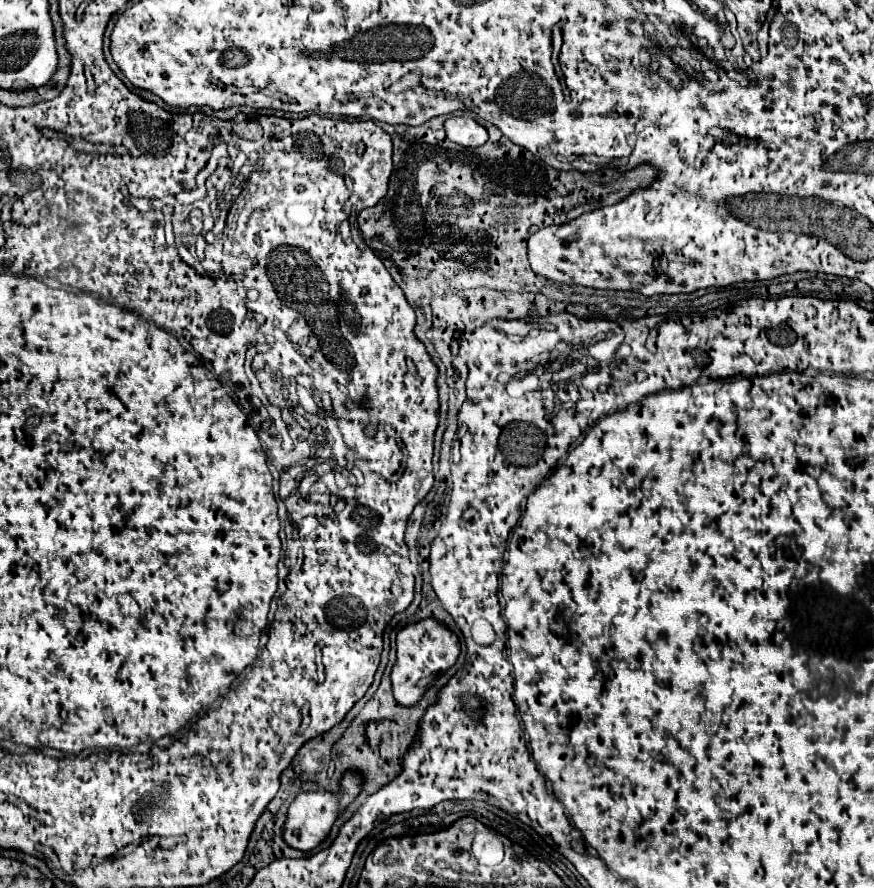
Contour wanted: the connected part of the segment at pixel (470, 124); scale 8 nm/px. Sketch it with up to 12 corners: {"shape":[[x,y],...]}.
{"shape":[[469,115],[445,121],[447,137],[463,147],[481,147],[489,135]]}

